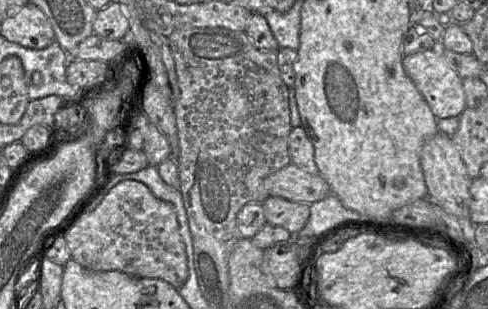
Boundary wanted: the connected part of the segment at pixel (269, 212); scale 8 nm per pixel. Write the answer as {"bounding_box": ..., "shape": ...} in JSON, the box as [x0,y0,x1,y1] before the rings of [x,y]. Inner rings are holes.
{"bounding_box":[262,196,310,234],"shape":[[[269,196],[262,205],[266,223],[280,226],[291,234],[297,234],[310,217],[310,204],[307,203]]]}

